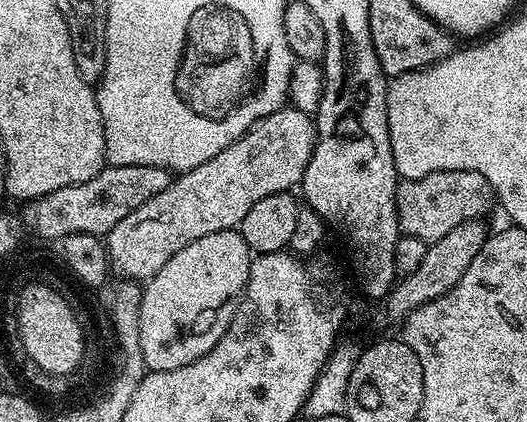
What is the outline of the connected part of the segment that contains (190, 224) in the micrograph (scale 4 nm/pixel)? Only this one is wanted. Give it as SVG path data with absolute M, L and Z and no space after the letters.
M291 104L284 109L274 111L252 129L245 132L232 146L222 148L218 156L206 160L206 164L198 164L198 168L183 171L173 177L172 183L154 200L146 200L142 208L130 212L106 236L108 261L111 269L120 273L124 280L147 280L155 276L174 256L174 252L182 252L186 244L194 244L202 236L210 236L210 232L234 230L242 220L246 220L246 212L258 204L258 200L266 200L266 196L274 196L299 187L304 180L306 164L310 164L310 156L316 144L316 124L313 115L296 110Z

